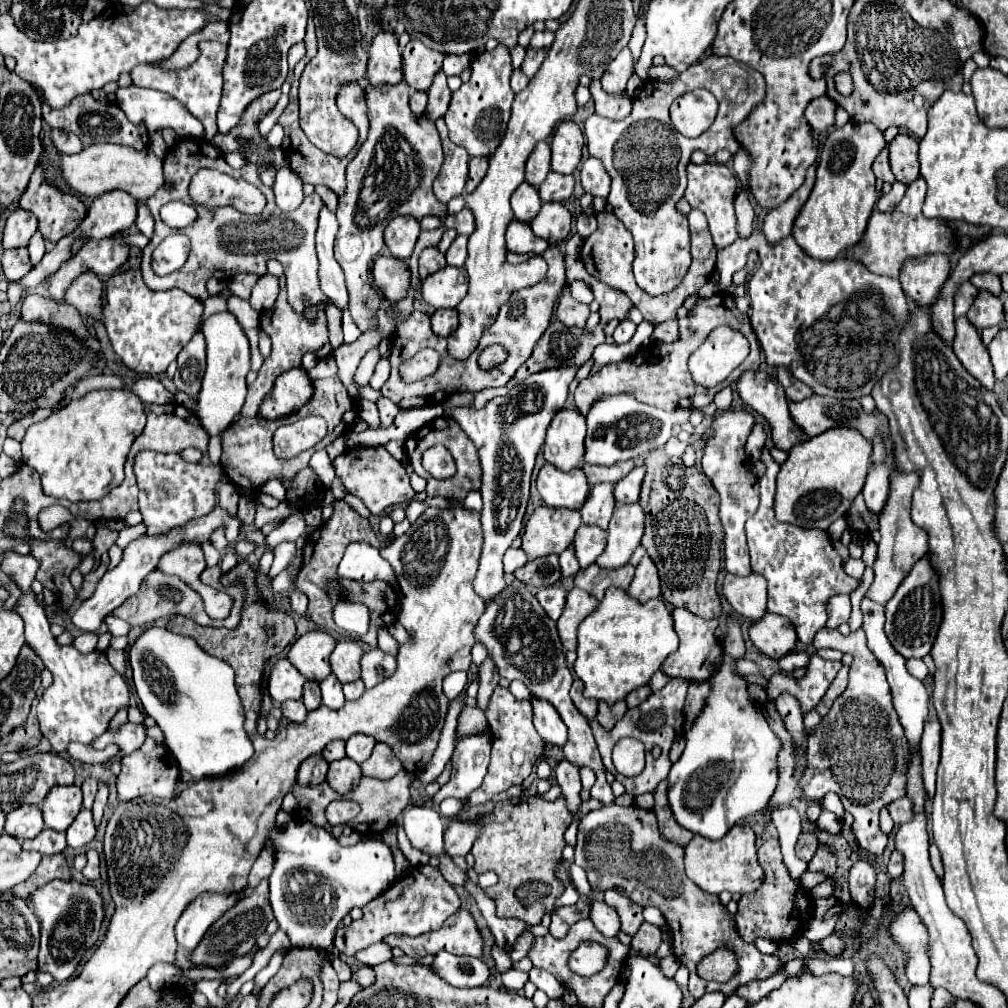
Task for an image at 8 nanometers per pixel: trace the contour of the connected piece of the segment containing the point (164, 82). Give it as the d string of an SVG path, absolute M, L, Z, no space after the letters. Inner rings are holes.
M199 42L199 58L187 68L187 70L177 70L177 72L163 72L159 68L159 62L155 64L139 64L131 70L131 78L135 86L143 86L143 88L153 88L159 92L169 94L171 98L177 98L187 110L189 114L193 114L203 126L205 126L205 140L211 142L211 138L217 134L217 108L219 108L219 98L221 98L221 70L225 64L225 54L227 54L227 46L221 42Z

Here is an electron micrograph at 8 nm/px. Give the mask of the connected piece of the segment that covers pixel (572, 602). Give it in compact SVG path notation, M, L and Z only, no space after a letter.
M573 588L567 594L567 604L557 620L557 630L561 636L561 644L565 650L577 648L577 626L583 618L587 618L595 608L599 606L599 600L593 598L589 592L581 588Z

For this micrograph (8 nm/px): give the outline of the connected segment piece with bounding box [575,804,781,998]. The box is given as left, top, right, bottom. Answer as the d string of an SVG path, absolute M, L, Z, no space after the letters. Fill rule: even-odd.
M617 804L591 810L579 822L575 864L587 872L589 884L595 892L617 888L623 890L635 904L655 906L663 912L667 926L673 932L673 952L691 972L689 992L693 998L701 998L703 994L715 990L731 996L737 986L747 984L749 980L763 980L779 970L781 962L777 956L763 956L755 944L747 944L739 936L735 920L721 904L719 896L703 892L685 876L683 848L665 842L659 836L653 810L639 806L625 808ZM719 946L729 948L737 956L739 964L739 972L735 972L727 982L711 982L697 974L697 964Z

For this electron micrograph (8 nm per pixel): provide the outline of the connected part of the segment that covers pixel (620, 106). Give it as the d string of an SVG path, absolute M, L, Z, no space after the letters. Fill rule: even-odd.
M599 80L591 82L591 94L595 100L595 112L599 116L605 116L609 120L623 120L631 114L631 100L627 96L607 96L601 86Z

